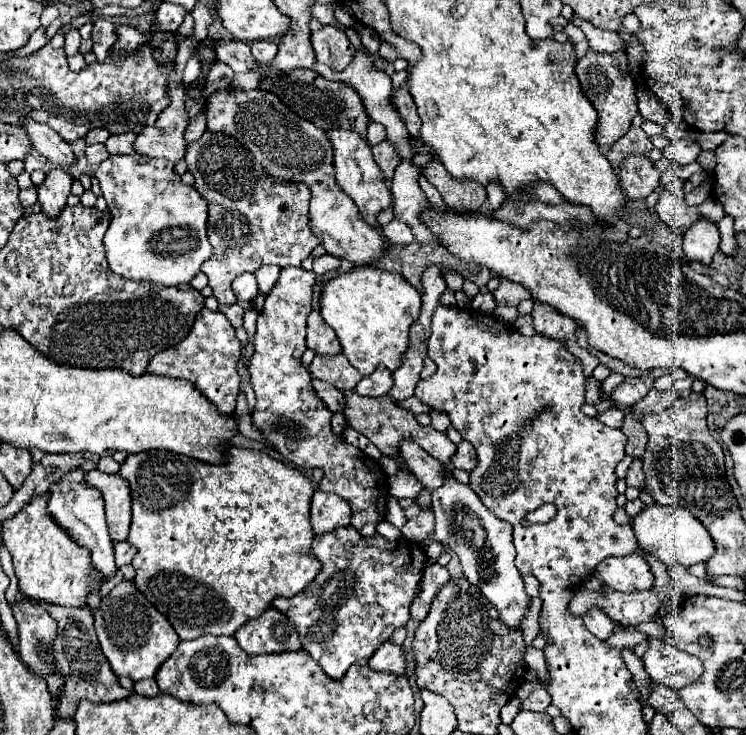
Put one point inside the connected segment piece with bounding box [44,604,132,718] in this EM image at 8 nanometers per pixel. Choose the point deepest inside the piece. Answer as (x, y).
(88, 676)

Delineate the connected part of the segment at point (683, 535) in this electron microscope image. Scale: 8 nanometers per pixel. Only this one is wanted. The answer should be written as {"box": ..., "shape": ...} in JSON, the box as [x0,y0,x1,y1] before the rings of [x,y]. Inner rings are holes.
{"box":[632,504,714,566],"shape":[[[658,504],[646,506],[632,520],[632,528],[640,544],[638,550],[640,552],[646,550],[664,564],[692,566],[698,562],[708,562],[714,556],[714,542],[710,540],[710,532],[706,532],[706,528],[698,518],[694,518],[688,510],[680,506],[658,506]]]}

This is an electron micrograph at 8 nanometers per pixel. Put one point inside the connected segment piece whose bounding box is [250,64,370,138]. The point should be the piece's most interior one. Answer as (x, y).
(328, 104)

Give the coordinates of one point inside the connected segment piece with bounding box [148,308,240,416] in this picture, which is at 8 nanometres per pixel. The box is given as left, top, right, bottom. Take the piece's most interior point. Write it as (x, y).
(207, 356)

